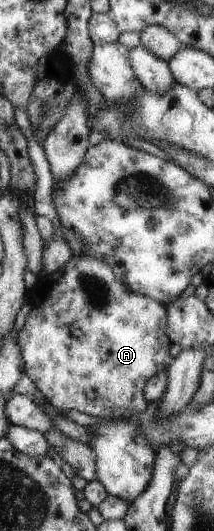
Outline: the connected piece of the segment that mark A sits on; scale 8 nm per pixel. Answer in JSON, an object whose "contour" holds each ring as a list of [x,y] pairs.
{"contour":[[[72,255],[70,260],[65,262],[64,266],[58,271],[52,275],[48,275],[41,281],[37,280],[28,290],[27,296],[30,311],[22,329],[16,337],[20,354],[22,354],[23,371],[32,381],[32,384],[40,390],[40,394],[42,394],[47,403],[53,406],[56,412],[75,410],[79,413],[93,416],[94,418],[112,419],[120,417],[122,419],[129,419],[131,416],[142,414],[142,410],[146,410],[148,403],[143,397],[144,385],[154,374],[164,371],[171,358],[168,353],[170,342],[168,338],[166,338],[166,312],[161,303],[152,300],[152,298],[148,298],[148,296],[134,294],[134,292],[128,290],[124,284],[121,285],[120,282],[114,278],[114,274],[112,274],[112,270],[110,270],[110,266],[108,266],[106,262],[96,260],[96,258],[90,258],[90,256],[79,255]]]}

